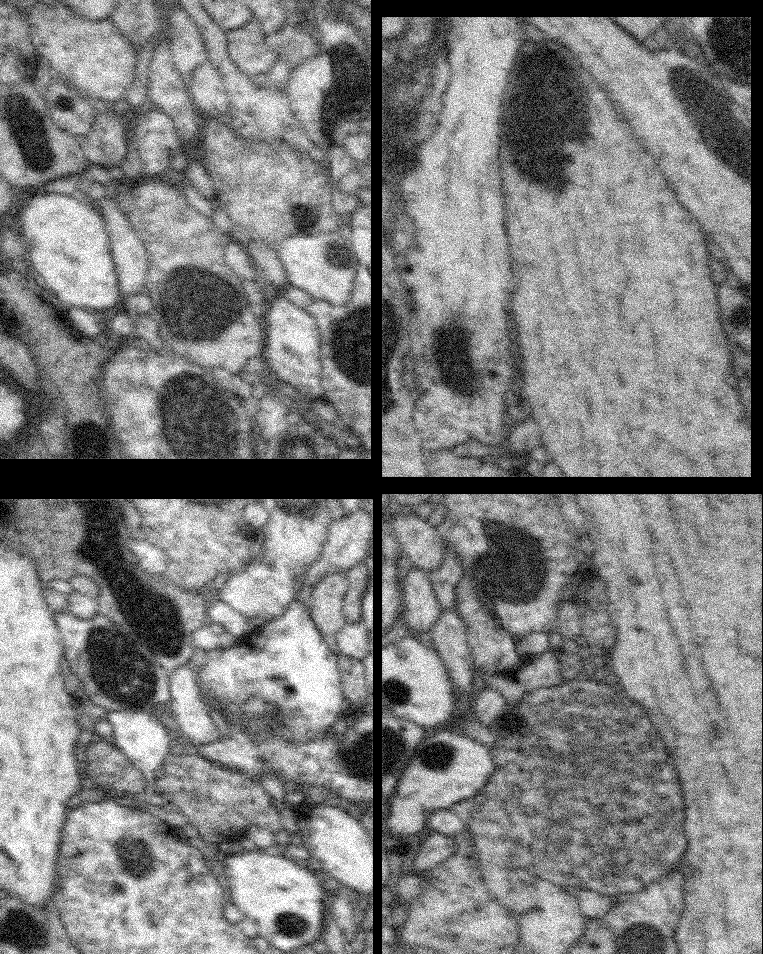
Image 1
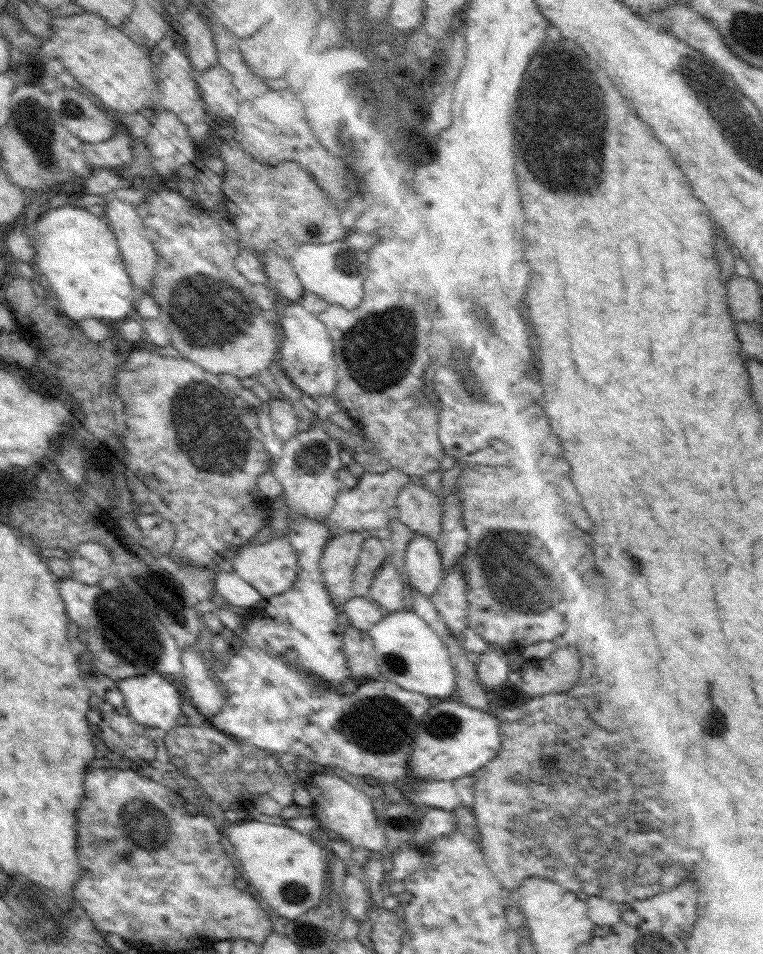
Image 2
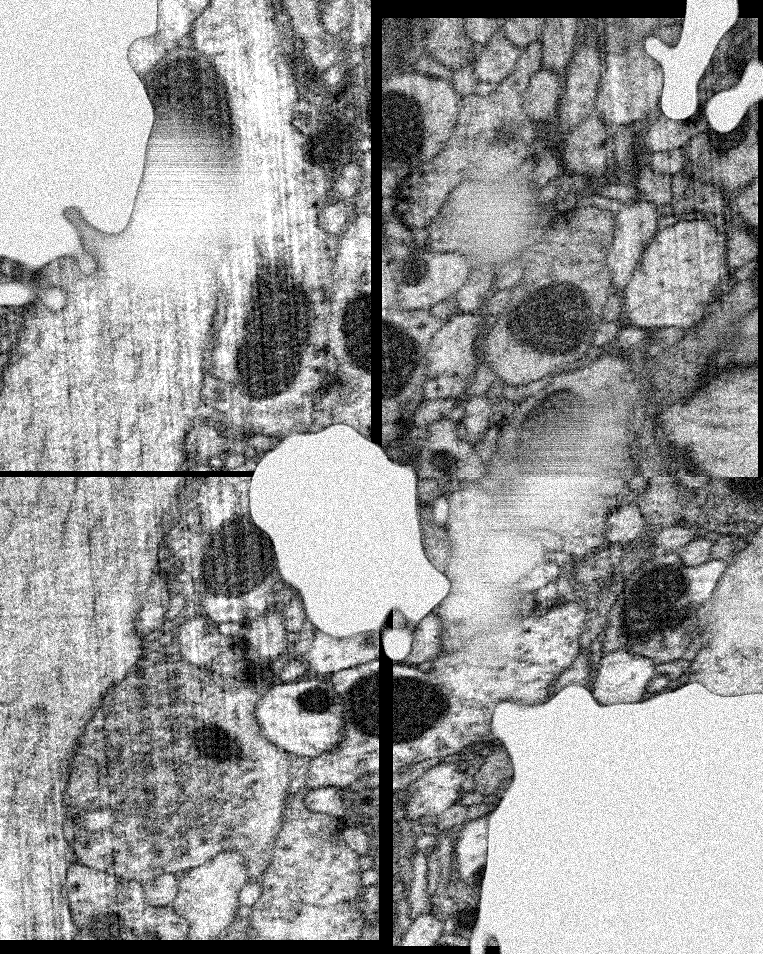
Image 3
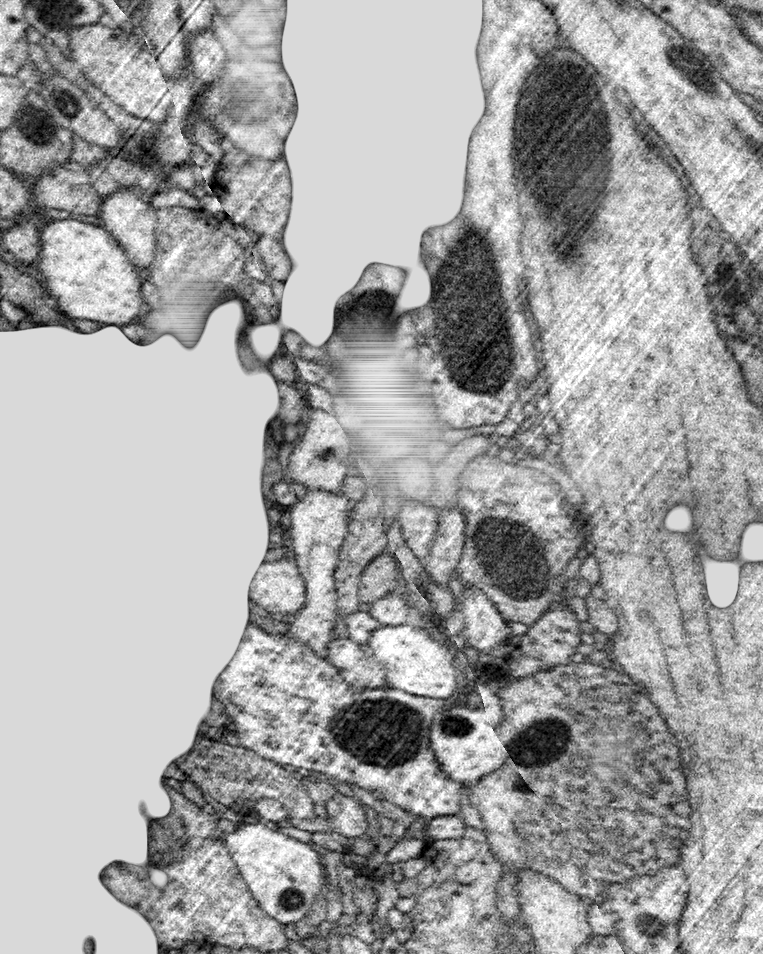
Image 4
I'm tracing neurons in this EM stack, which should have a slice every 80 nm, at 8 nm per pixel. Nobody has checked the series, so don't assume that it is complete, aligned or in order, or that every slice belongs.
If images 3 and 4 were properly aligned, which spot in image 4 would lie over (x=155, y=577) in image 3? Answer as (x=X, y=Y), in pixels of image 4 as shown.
(x=597, y=577)

